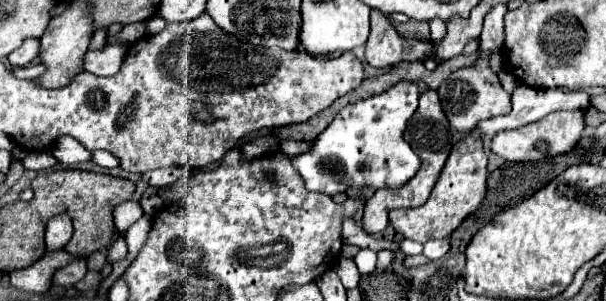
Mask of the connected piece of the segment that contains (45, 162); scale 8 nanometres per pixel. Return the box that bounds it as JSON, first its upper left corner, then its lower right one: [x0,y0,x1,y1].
[22,153,56,171]

